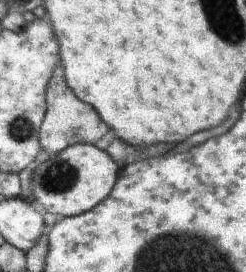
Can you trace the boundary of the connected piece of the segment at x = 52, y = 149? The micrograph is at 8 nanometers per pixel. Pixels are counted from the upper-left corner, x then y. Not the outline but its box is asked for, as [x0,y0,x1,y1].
[39,66,111,155]

